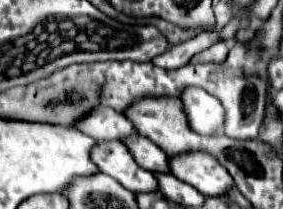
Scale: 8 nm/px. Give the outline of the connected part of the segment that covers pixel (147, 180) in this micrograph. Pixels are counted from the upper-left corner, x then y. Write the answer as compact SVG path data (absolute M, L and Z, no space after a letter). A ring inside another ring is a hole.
M100 141L92 149L92 161L102 173L114 177L134 193L160 191L156 175L142 169L122 141Z

